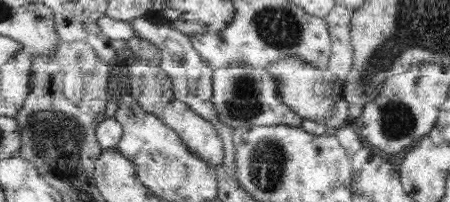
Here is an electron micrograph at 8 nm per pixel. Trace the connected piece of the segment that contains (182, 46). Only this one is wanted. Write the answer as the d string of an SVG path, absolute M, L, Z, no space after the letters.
M108 16L102 17L97 20L99 29L109 37L111 40L125 40L133 38L136 35L141 36L143 39L149 40L157 46L158 56L160 58L160 67L166 71L166 74L172 79L172 91L175 98L188 103L188 106L196 111L198 114L204 116L210 123L215 125L217 131L222 135L225 146L225 169L232 177L232 180L238 185L238 177L236 174L236 149L233 141L233 135L235 135L235 129L229 128L227 124L223 124L219 120L219 114L215 109L213 103L213 74L214 70L207 61L203 60L203 57L197 52L197 49L193 46L193 42L188 34L178 31L177 28L173 28L167 25L161 25L156 20L151 20L149 17L144 16L135 19L131 23L126 23L119 20L114 20Z

